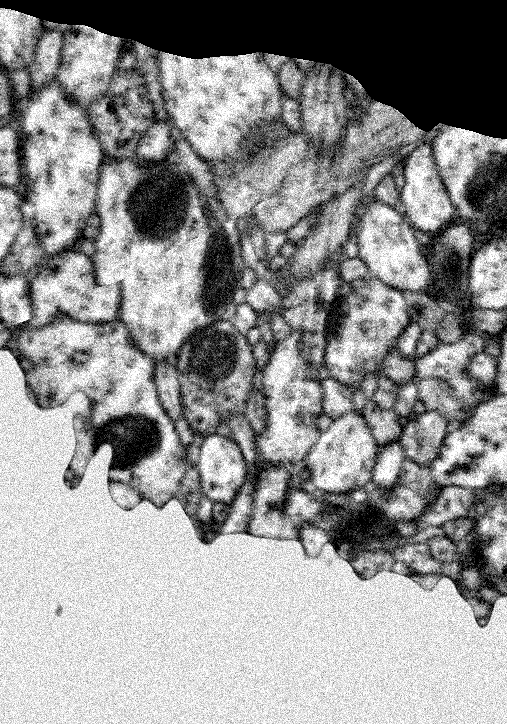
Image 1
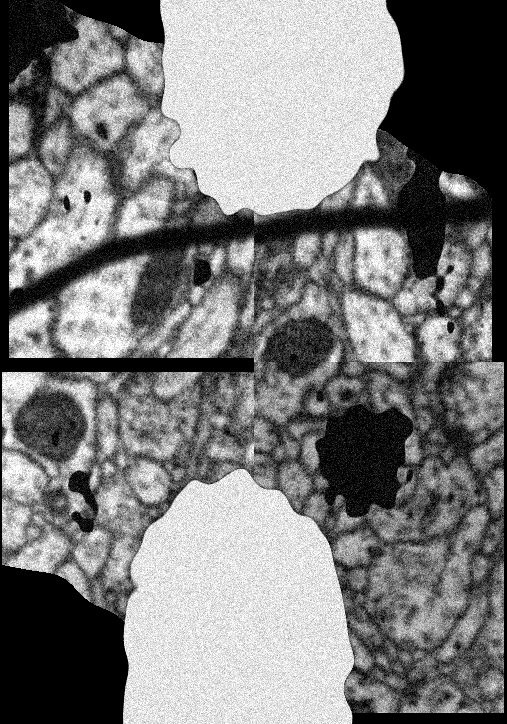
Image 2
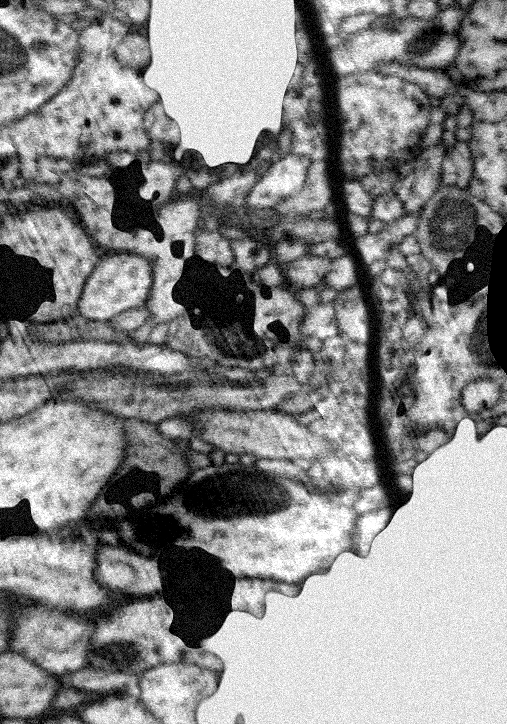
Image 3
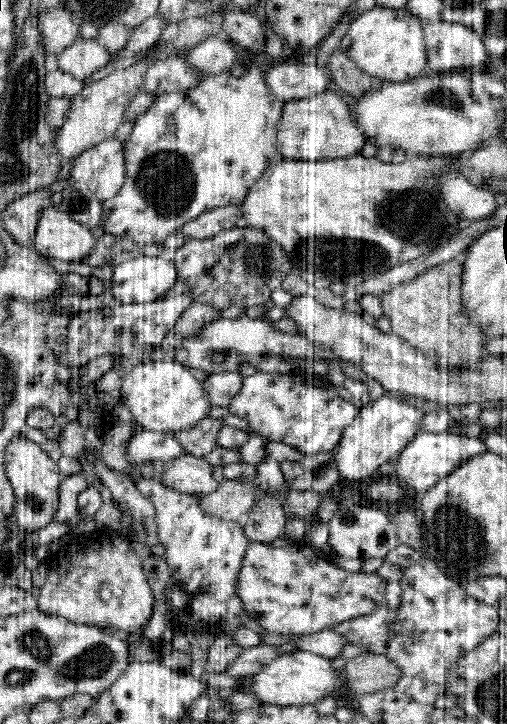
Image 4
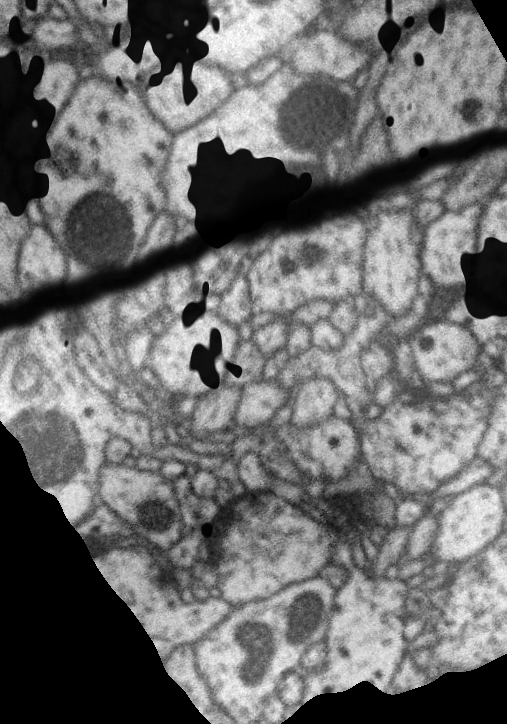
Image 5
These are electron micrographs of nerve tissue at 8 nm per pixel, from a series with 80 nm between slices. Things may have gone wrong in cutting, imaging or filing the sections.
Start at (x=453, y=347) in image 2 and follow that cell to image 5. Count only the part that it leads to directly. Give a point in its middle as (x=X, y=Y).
(x=442, y=349)

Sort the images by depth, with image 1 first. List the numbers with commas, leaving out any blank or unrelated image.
1, 4, 5, 3, 2

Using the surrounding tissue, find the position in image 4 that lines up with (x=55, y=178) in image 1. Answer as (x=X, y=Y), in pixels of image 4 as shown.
(x=442, y=111)

